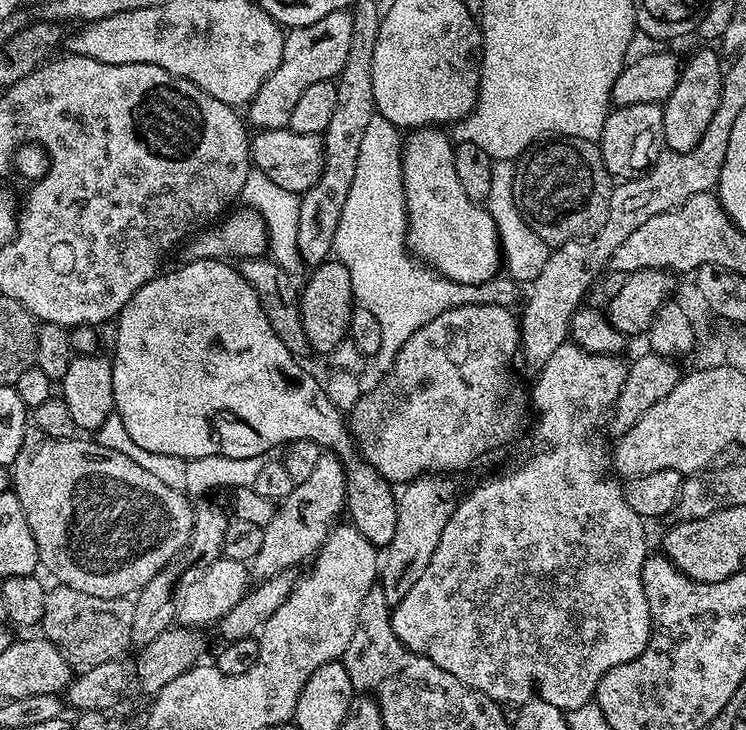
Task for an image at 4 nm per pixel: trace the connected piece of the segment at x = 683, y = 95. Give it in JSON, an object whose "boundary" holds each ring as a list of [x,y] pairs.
{"boundary":[[[700,46],[689,60],[683,61],[680,70],[680,81],[674,86],[674,94],[665,100],[662,107],[664,110],[664,143],[667,151],[689,152],[702,142],[702,134],[710,126],[714,118],[714,110],[718,110],[718,98],[722,94],[722,82],[725,69],[720,68],[719,51],[711,52],[711,47]]]}

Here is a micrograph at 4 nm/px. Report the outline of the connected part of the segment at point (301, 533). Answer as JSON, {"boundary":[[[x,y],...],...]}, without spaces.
{"boundary":[[[321,454],[306,482],[295,485],[292,493],[279,501],[274,518],[264,528],[262,550],[250,562],[251,575],[257,581],[266,580],[279,572],[295,569],[295,564],[303,560],[311,561],[344,511],[344,468],[336,456]]]}

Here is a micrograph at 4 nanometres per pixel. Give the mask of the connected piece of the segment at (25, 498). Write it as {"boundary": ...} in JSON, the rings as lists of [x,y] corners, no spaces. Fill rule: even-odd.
{"boundary":[[[35,426],[29,427],[28,433],[22,438],[22,450],[18,450],[18,458],[10,465],[10,484],[16,493],[18,502],[22,502],[22,510],[26,510],[26,522],[30,522],[30,534],[34,534],[34,542],[38,546],[41,565],[49,568],[57,576],[59,583],[66,588],[82,590],[82,594],[94,594],[94,598],[128,598],[140,591],[165,568],[188,544],[192,533],[192,514],[194,504],[185,493],[170,490],[166,482],[158,482],[150,470],[142,470],[138,462],[126,458],[118,450],[110,450],[92,438],[73,438],[59,440],[42,434]]]}

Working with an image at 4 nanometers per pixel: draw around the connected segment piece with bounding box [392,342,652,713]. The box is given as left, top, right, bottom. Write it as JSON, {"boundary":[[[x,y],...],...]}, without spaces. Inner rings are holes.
{"boundary":[[[571,342],[558,346],[558,350],[550,354],[548,361],[538,370],[537,376],[540,377],[532,388],[532,404],[536,407],[532,448],[536,453],[529,460],[522,461],[517,468],[512,468],[501,476],[490,477],[485,484],[478,485],[465,500],[463,497],[457,503],[450,522],[446,522],[446,530],[442,530],[438,550],[434,550],[434,558],[430,558],[430,566],[426,566],[422,578],[414,582],[410,594],[406,594],[406,598],[402,598],[402,602],[392,608],[394,634],[411,652],[429,656],[434,663],[442,666],[442,670],[454,674],[458,682],[486,694],[501,706],[519,706],[534,699],[550,702],[550,706],[558,706],[565,713],[586,706],[594,700],[598,682],[607,672],[614,670],[614,666],[622,666],[638,658],[648,645],[652,619],[650,606],[646,602],[646,590],[642,586],[642,566],[650,554],[648,540],[644,537],[645,521],[634,514],[634,510],[630,510],[630,502],[626,502],[621,481],[616,478],[607,480],[607,476],[610,476],[609,449],[604,449],[603,442],[592,436],[596,432],[596,423],[605,419],[624,385],[628,364],[620,359],[619,355],[603,356],[587,352]]]}

